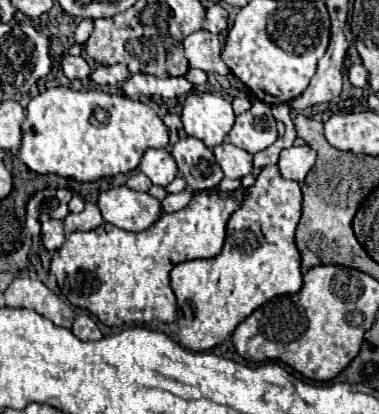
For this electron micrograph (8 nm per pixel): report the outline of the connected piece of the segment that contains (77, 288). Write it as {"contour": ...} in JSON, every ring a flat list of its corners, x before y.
{"contour":[[237,189,229,197,197,193,185,209,161,215,161,223,149,227,149,231,129,233,109,223,87,233,75,231,67,237,65,245,53,253,51,273,55,273,59,289,71,305,87,309,109,327,151,323,155,319,173,323,177,305,169,287,171,269,181,261,217,257,223,249,227,221,243,201,243,189]]}

